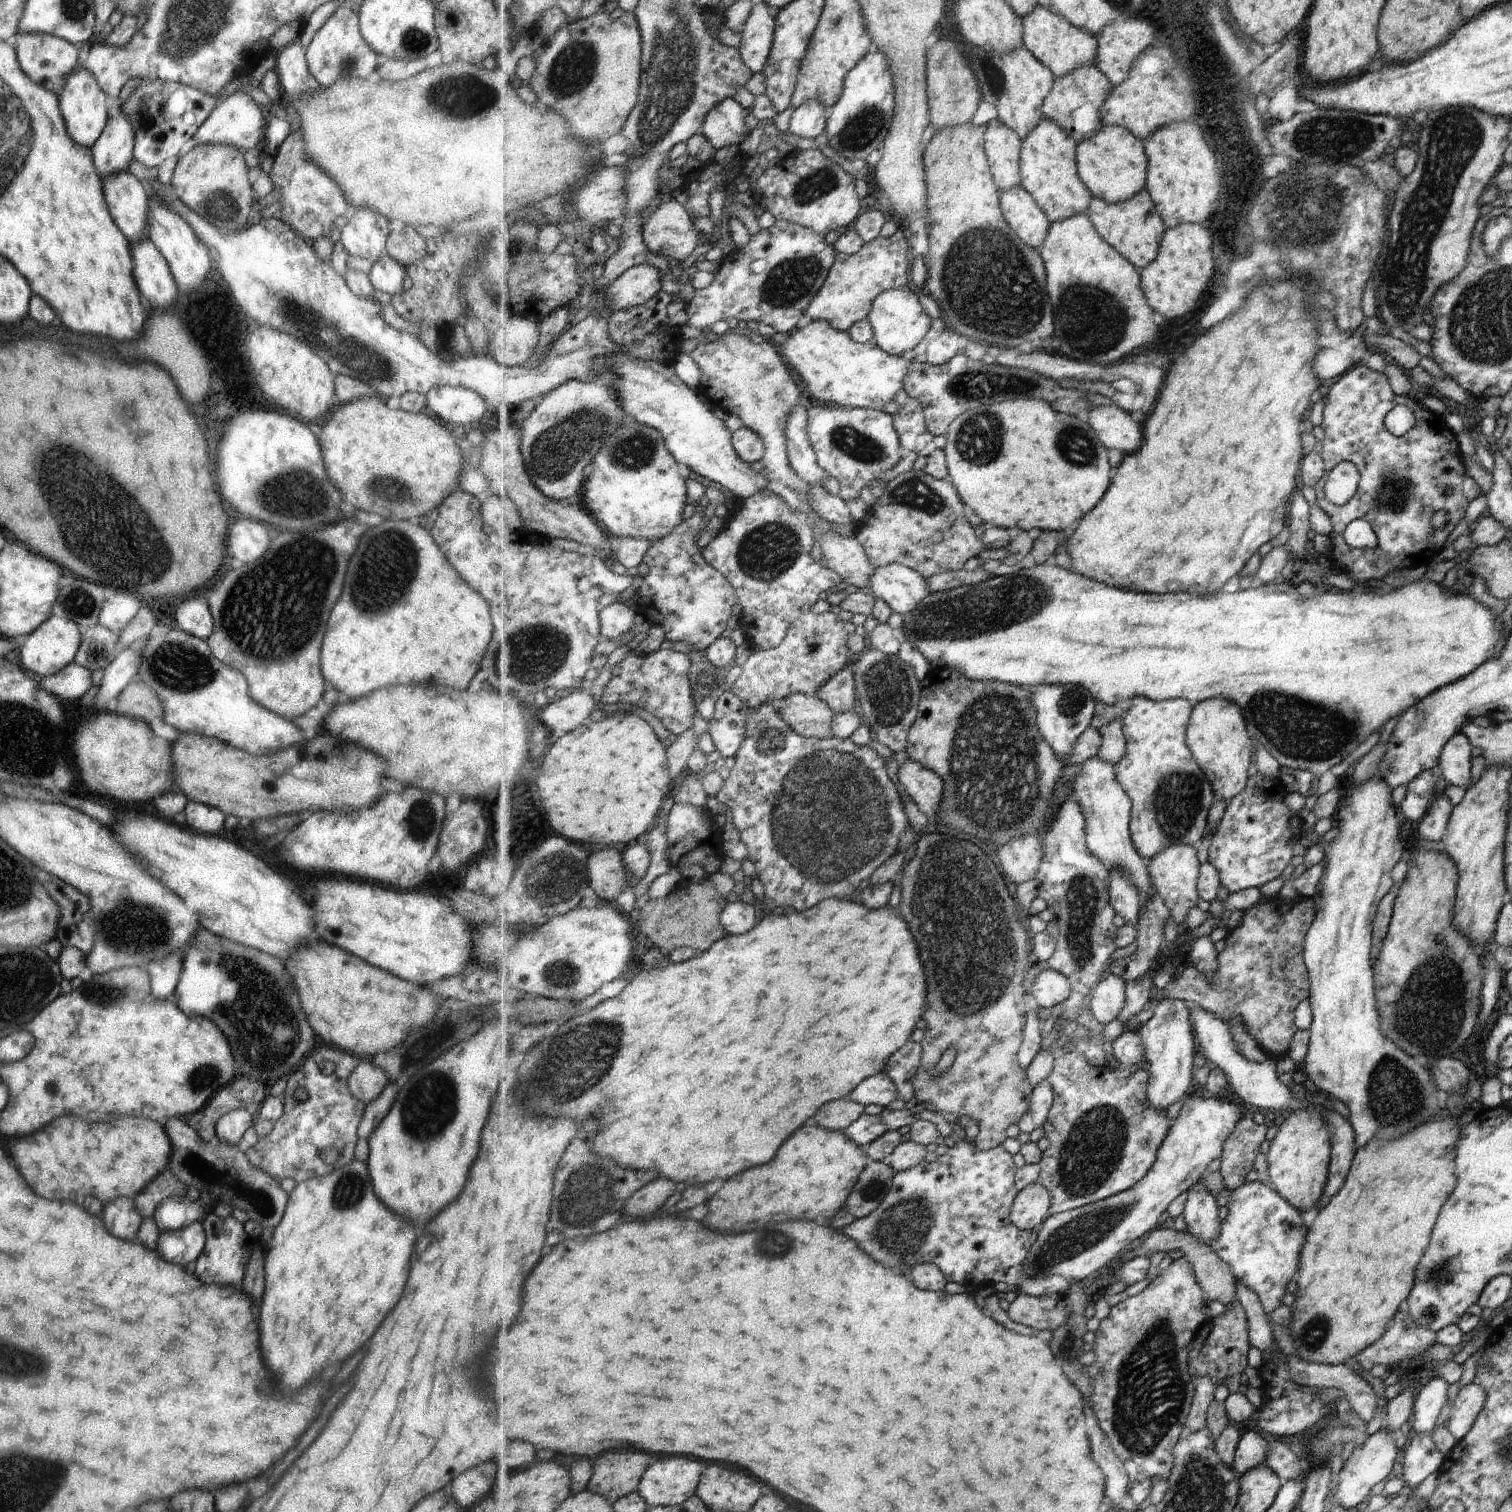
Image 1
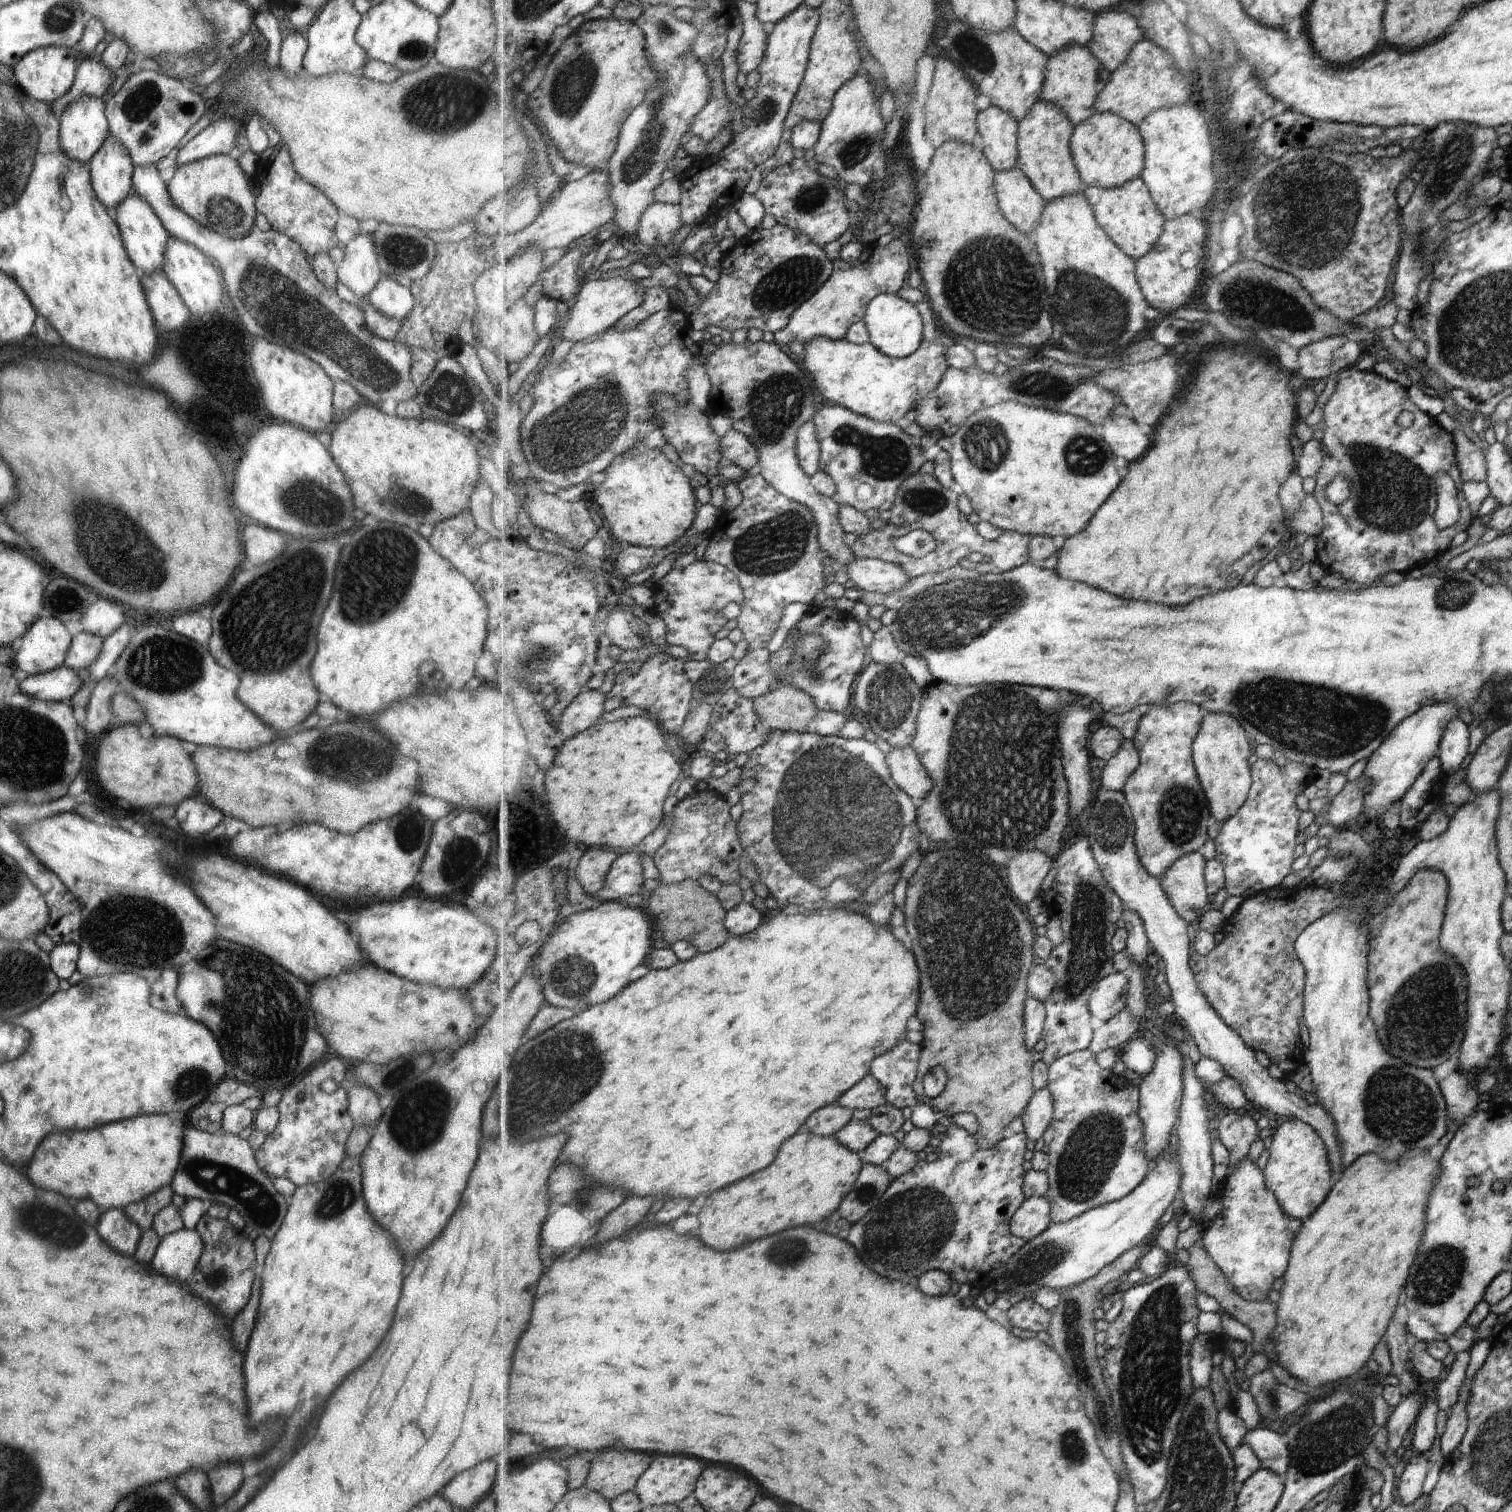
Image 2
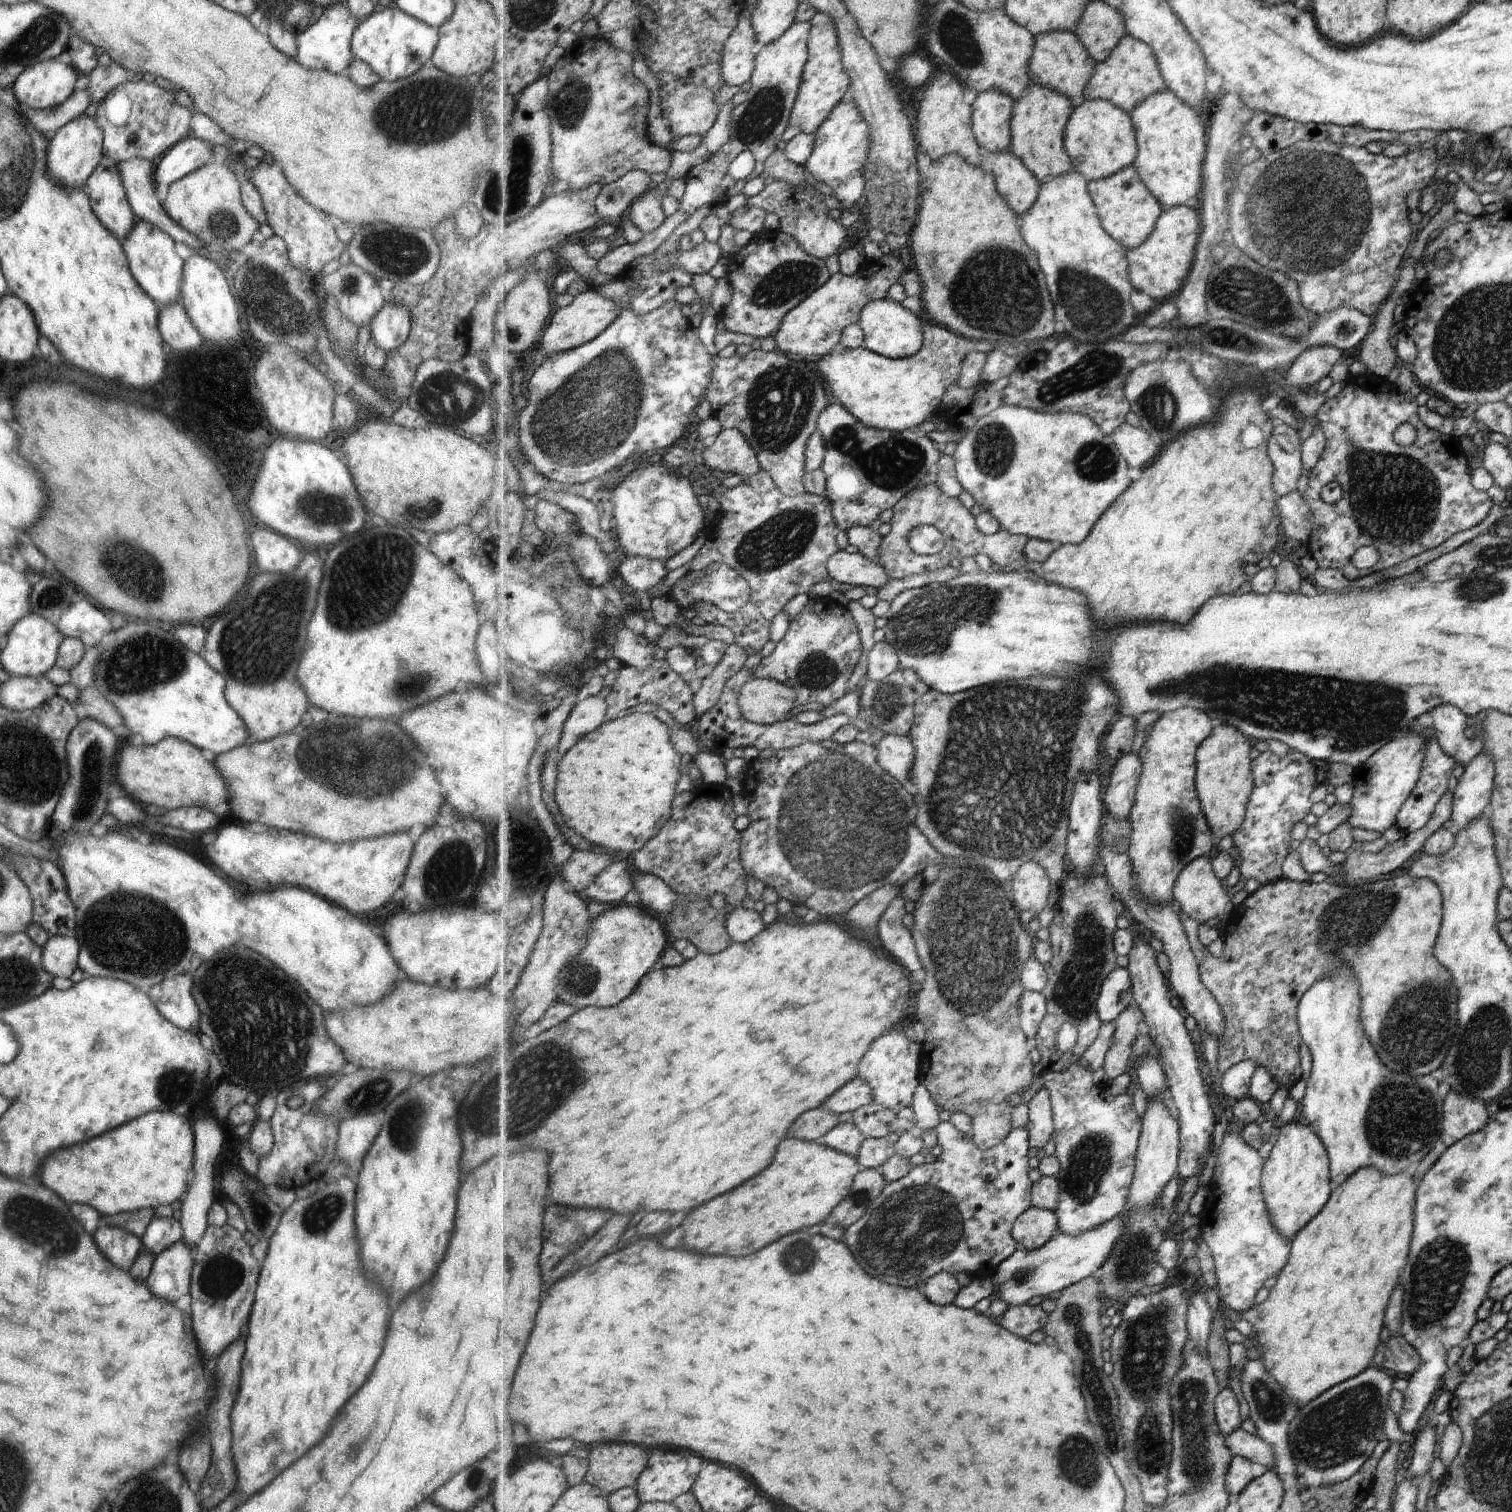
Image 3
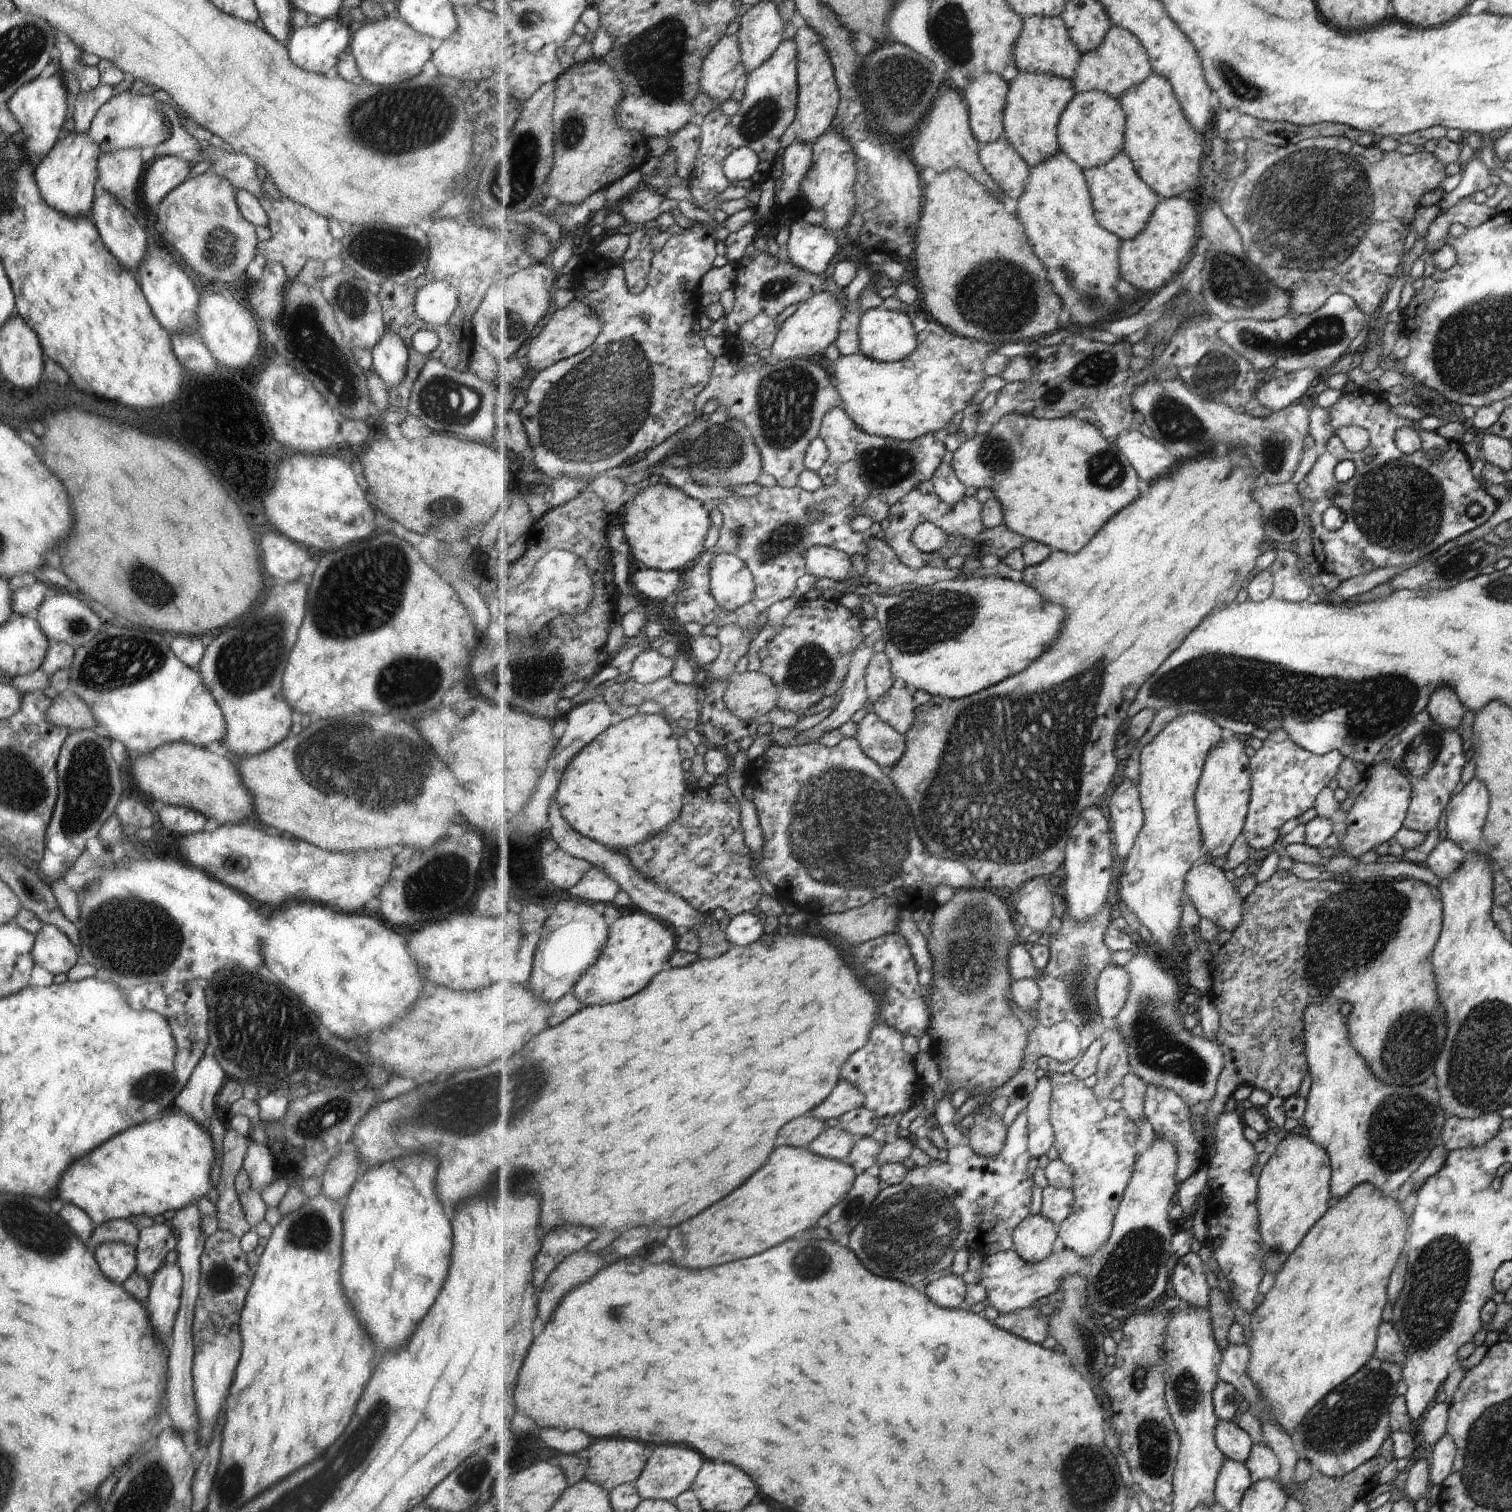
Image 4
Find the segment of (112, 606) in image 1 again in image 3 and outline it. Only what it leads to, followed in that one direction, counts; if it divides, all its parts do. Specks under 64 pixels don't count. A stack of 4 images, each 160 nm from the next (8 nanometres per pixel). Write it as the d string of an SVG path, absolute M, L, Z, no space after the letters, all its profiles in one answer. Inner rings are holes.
M85 598L70 605L55 625L65 637L80 639L86 647L102 644L113 631L110 618Z

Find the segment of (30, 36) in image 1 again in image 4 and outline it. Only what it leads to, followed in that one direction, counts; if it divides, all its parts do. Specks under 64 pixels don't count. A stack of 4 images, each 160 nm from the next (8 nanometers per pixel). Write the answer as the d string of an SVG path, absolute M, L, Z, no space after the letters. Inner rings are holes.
M57 73L48 76L48 78L34 77L20 86L9 98L7 108L19 122L20 131L28 136L24 146L26 146L29 161L35 168L41 158L58 140L58 134L60 134L66 120L66 100L68 100L66 96L68 96L69 92L66 90L65 82L62 82L62 80L64 81L64 77Z

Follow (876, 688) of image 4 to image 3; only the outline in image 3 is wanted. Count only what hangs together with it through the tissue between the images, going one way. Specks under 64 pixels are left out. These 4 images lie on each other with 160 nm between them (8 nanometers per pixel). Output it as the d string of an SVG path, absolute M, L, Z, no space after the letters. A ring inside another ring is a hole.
M886 639L875 643L869 653L868 674L866 677L877 681L886 680L892 673L900 671L902 664L898 651Z

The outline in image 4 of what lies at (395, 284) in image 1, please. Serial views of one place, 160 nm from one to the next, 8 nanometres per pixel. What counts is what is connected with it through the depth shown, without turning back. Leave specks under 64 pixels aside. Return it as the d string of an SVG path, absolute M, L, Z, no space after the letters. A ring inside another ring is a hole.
M386 331L379 343L371 348L371 368L384 379L388 387L397 385L405 378L409 350L404 339L394 331Z

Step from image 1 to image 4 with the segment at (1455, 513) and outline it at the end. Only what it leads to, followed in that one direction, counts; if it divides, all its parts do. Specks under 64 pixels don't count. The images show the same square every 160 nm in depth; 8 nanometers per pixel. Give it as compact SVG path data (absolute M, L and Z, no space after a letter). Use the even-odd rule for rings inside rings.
M1358 387L1354 392L1343 393L1336 403L1326 408L1334 432L1342 427L1363 428L1369 434L1368 446L1357 453L1347 451L1338 435L1334 433L1326 443L1324 454L1319 455L1310 474L1298 486L1302 499L1312 502L1312 507L1307 514L1312 526L1314 558L1321 571L1332 572L1340 580L1365 575L1374 569L1402 565L1414 566L1417 560L1424 559L1425 556L1432 554L1447 542L1484 524L1494 514L1498 506L1498 501L1492 498L1474 478L1471 471L1472 463L1466 456L1461 442L1446 439L1436 431L1422 429L1418 421L1414 422L1399 417L1387 406L1384 395L1365 387ZM1400 427L1413 428L1419 434L1421 447L1416 452L1404 454L1395 445L1395 431ZM1433 448L1438 448L1441 451L1441 457L1437 461L1431 461L1428 457ZM1346 459L1354 462L1355 473L1349 480L1338 482L1334 477L1333 468ZM1329 490L1336 492L1332 499L1326 497ZM1470 504L1481 504L1484 511L1476 518L1469 518L1466 509ZM1330 506L1338 506L1346 514L1343 526L1335 531L1328 530L1322 525L1322 514Z

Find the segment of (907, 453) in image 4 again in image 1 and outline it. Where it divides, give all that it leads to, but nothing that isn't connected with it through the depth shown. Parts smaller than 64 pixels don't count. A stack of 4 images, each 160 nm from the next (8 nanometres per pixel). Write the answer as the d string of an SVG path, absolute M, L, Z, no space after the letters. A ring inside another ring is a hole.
M819 403L809 405L809 425L810 440L817 452L817 459L820 466L826 469L832 477L838 477L845 483L844 496L850 500L860 498L860 492L871 484L885 472L892 470L902 459L902 439L896 428L896 421L893 415L882 412L878 409L857 409L854 407L828 408Z

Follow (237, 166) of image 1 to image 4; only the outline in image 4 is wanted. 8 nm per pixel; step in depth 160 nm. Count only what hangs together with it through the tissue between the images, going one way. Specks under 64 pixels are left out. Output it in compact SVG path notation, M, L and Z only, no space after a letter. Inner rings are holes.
M208 170L181 182L166 194L155 209L158 220L166 226L166 230L158 235L164 244L174 250L173 254L176 254L180 262L188 264L209 282L222 287L228 282L236 282L241 275L246 274L246 265L254 259L260 243L256 238L256 226L248 222L238 208L236 192L236 188L227 178Z

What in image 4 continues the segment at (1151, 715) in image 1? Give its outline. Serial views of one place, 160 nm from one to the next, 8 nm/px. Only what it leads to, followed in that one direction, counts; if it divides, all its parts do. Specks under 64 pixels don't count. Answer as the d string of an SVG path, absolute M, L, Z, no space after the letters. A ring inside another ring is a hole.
M1200 713L1176 717L1142 750L1140 782L1145 808L1145 827L1133 853L1123 864L1121 900L1138 916L1164 952L1178 950L1178 935L1185 911L1186 879L1194 864L1206 855L1205 836L1197 805L1200 786L1210 751L1228 733Z

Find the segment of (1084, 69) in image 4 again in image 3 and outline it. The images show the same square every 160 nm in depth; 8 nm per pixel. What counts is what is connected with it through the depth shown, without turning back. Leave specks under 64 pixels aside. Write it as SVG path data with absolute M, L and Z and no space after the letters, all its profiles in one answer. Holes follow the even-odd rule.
M1128 35L1122 39L1121 44L1110 59L1105 63L1097 63L1097 70L1085 97L1090 101L1104 99L1112 101L1127 113L1132 114L1151 96L1168 89L1170 89L1169 82L1163 75L1161 64L1154 49L1146 41Z

